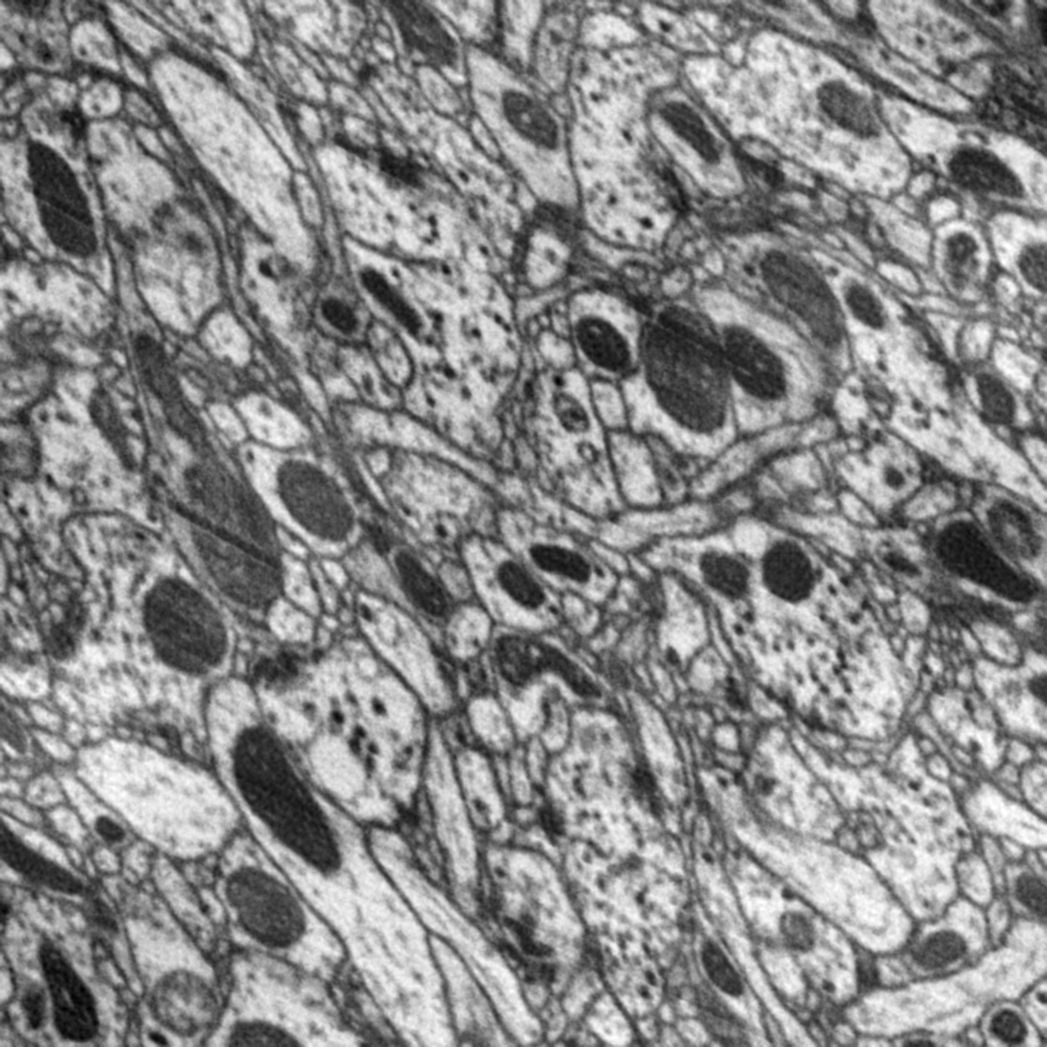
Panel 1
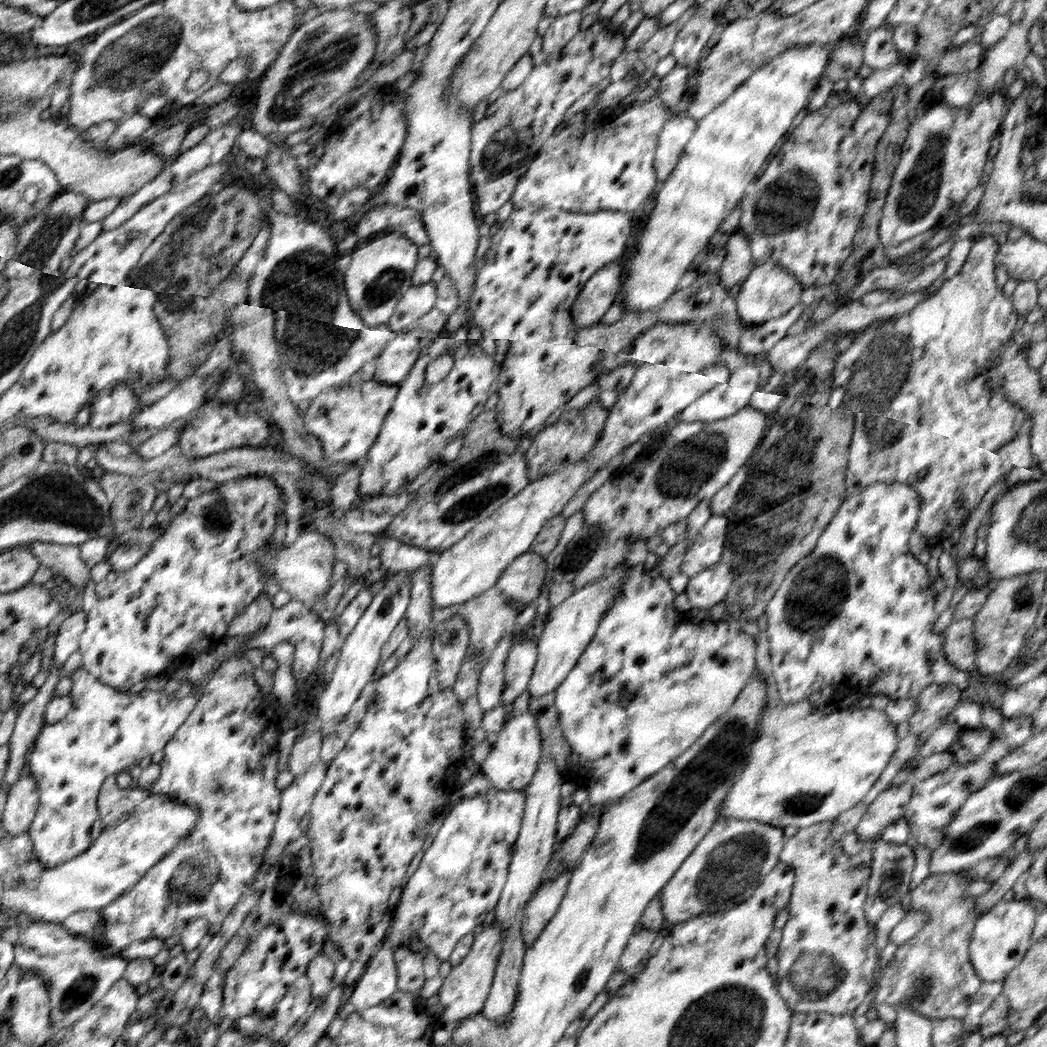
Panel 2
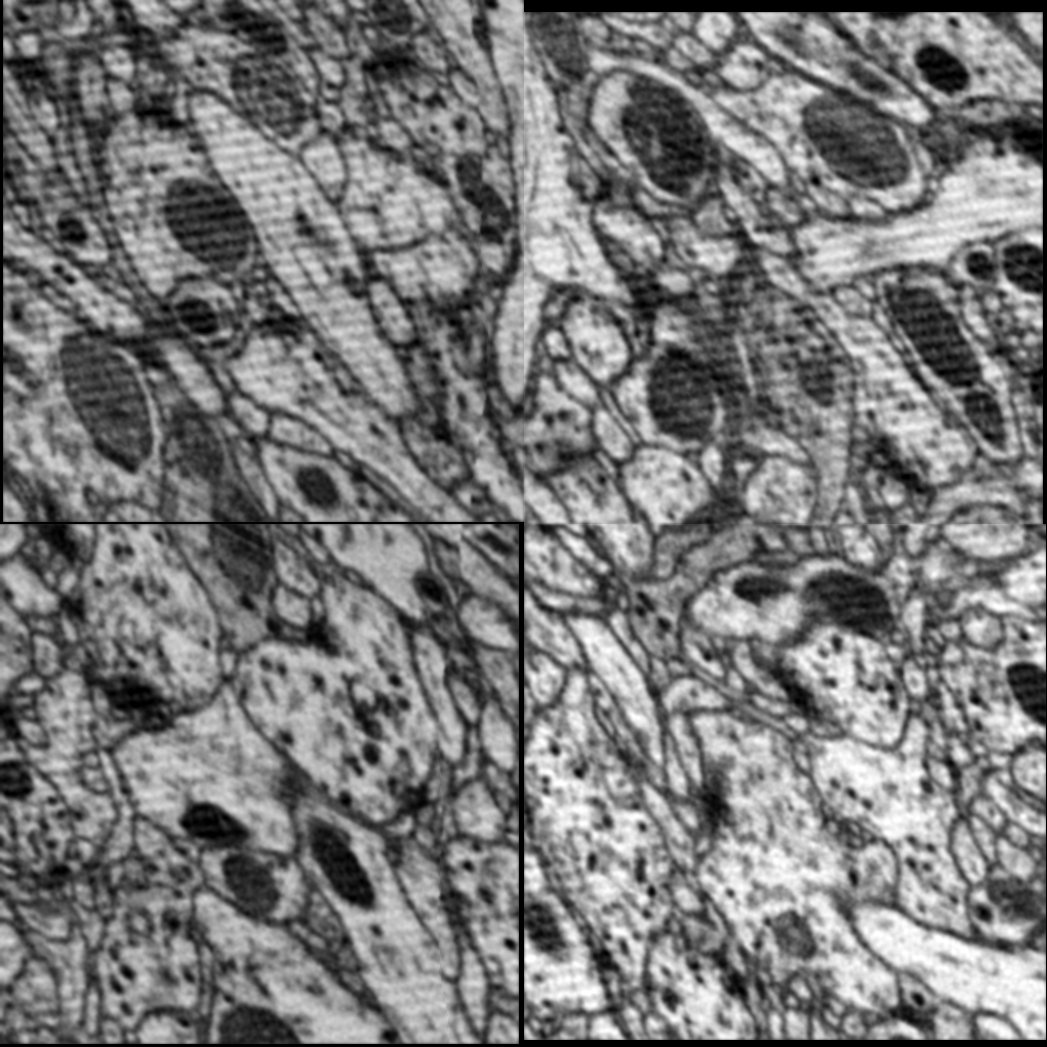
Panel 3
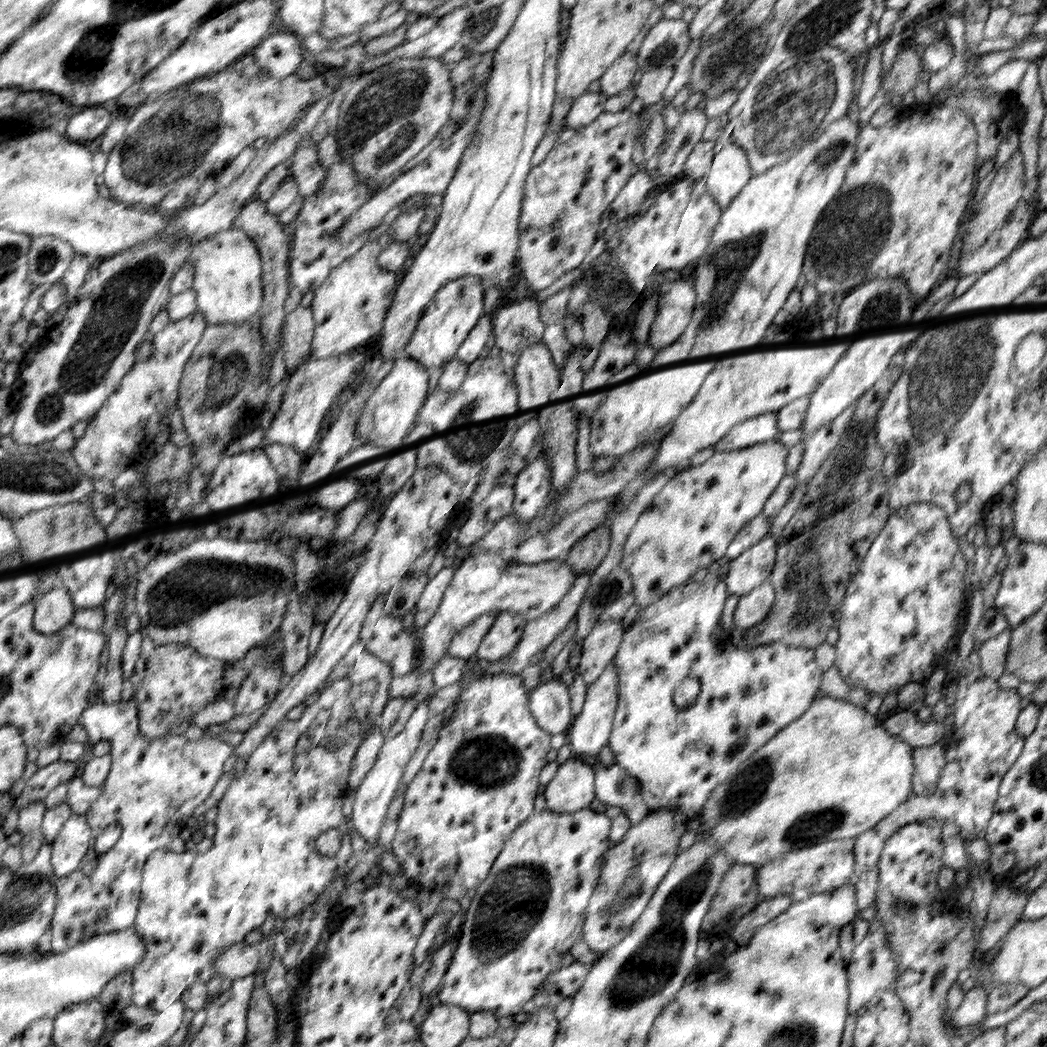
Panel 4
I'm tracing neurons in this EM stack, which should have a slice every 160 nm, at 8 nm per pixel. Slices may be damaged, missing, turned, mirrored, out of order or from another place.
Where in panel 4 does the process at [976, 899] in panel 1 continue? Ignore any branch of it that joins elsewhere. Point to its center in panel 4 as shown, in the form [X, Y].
[68, 850]

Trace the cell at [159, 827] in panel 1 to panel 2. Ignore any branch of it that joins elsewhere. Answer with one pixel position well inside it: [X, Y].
[807, 767]

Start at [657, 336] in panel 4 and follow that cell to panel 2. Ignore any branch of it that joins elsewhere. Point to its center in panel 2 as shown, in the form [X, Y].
[599, 297]

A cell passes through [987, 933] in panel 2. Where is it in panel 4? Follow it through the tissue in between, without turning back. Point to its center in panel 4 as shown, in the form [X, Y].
[1035, 951]

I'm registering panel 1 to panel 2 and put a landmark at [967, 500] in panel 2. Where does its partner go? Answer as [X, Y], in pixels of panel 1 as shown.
[37, 528]

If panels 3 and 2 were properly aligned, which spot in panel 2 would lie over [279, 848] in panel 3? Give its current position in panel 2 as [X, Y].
[709, 828]

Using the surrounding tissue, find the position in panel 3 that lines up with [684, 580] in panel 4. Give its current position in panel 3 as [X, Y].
[365, 583]

